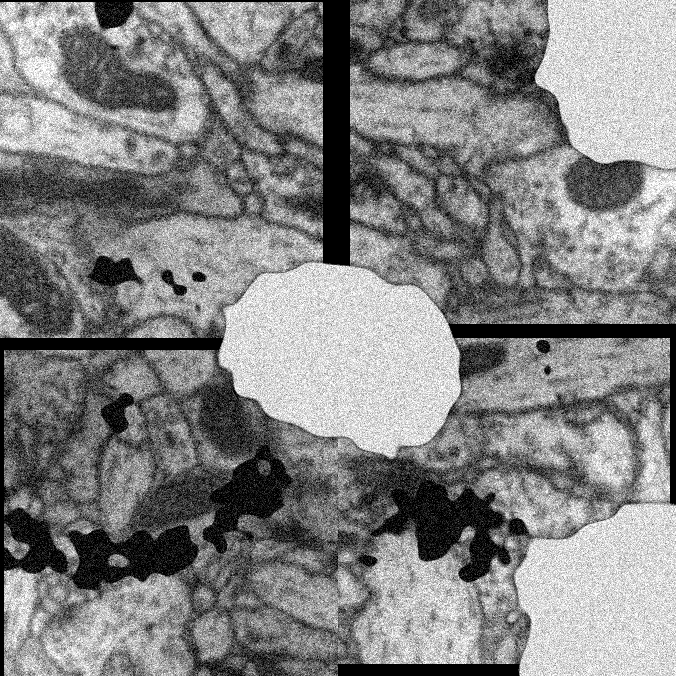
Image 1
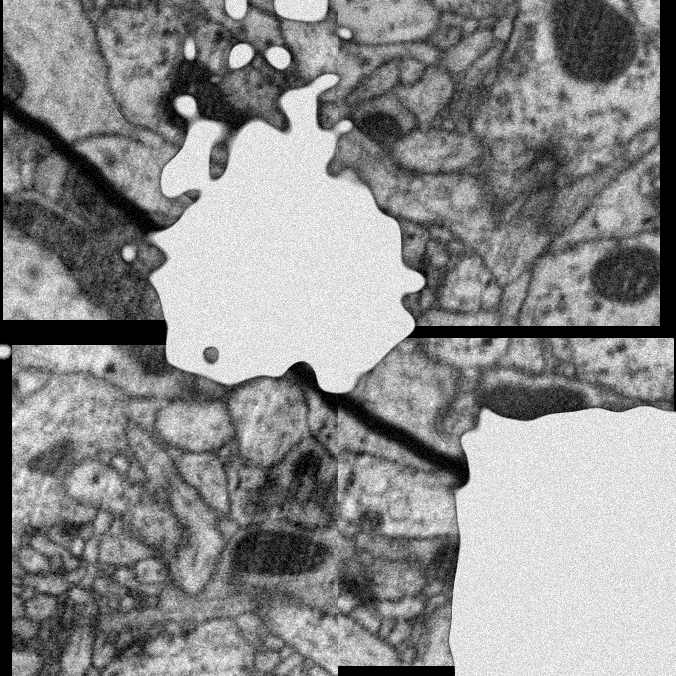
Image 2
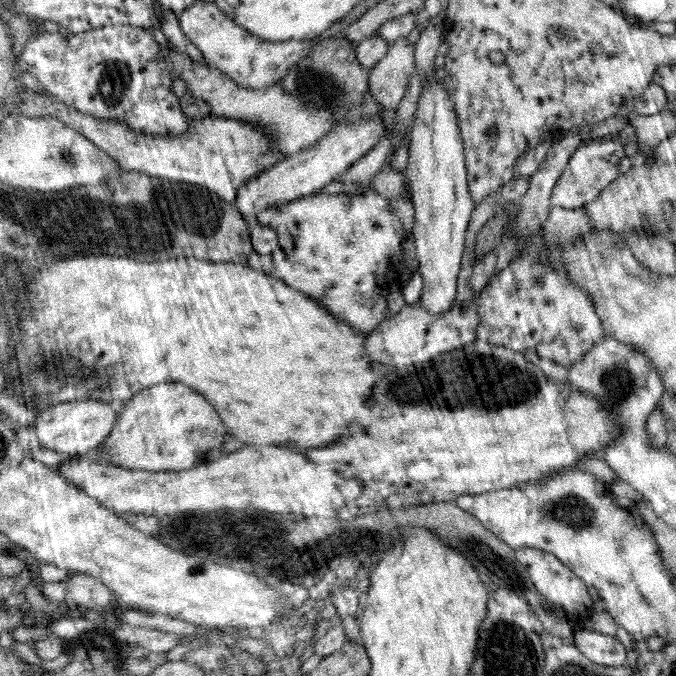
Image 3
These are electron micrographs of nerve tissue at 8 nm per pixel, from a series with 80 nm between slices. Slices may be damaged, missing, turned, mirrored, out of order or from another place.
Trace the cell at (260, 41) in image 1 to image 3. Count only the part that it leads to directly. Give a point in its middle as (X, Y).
(224, 45)

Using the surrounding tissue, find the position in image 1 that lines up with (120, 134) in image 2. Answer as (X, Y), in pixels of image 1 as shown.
(4, 86)

